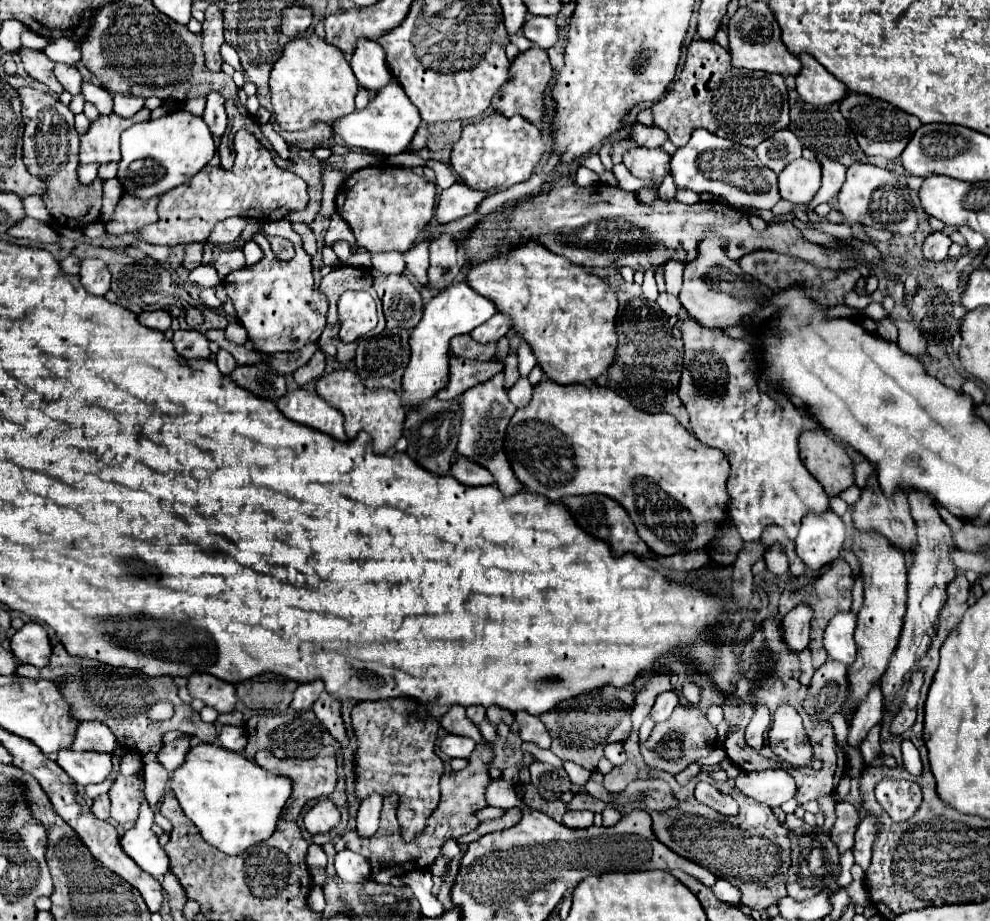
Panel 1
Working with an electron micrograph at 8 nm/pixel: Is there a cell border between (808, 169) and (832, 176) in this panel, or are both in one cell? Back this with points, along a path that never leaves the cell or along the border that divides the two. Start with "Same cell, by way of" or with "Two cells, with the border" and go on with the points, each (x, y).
Two cells, with the border (807, 204), (809, 204), (809, 202), (813, 200), (813, 198), (817, 195), (819, 188), (821, 187), (822, 176), (820, 161)

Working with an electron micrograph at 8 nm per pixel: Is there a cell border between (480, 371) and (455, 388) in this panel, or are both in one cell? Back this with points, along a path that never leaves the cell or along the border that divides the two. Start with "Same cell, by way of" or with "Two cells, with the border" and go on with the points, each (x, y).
Same cell, by way of (456, 377)

